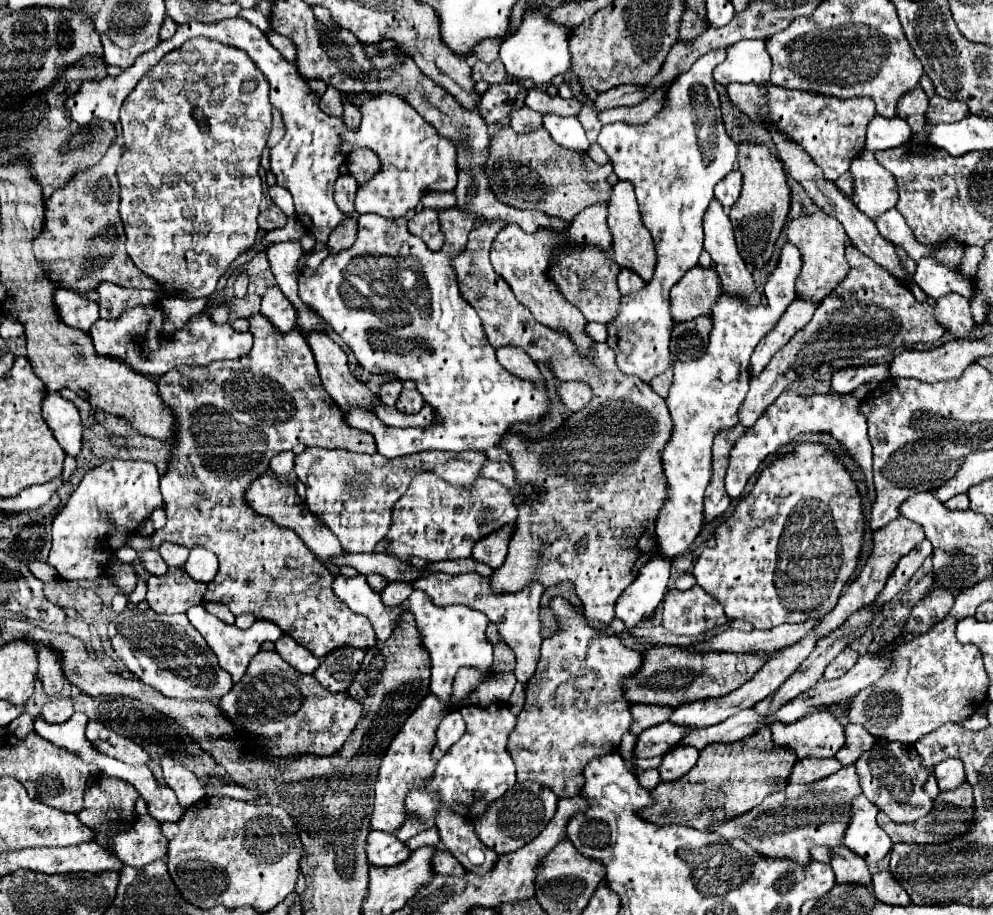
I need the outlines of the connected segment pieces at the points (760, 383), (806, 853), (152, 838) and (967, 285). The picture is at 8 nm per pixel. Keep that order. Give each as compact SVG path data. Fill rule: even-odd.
M847 245L845 257L851 265L845 281L841 281L835 291L819 303L813 319L791 337L791 341L771 359L771 363L759 375L749 379L749 393L739 409L741 425L751 427L761 413L789 389L791 383L813 377L815 369L823 363L831 363L835 359L889 363L901 351L915 349L917 345L933 345L945 333L933 317L933 307L927 303L917 303L903 281L895 279L887 269L851 245ZM889 317L899 321L887 321Z
M843 767L841 771L811 783L811 785L793 785L789 783L785 791L773 793L763 799L763 803L741 817L733 817L721 823L709 825L709 833L717 833L725 839L743 839L749 847L757 849L763 857L769 859L787 859L805 867L811 863L811 849L815 845L837 847L843 841L845 829L849 827L851 801L861 795L859 777L855 767Z
M143 815L135 819L129 831L109 839L109 845L125 865L145 867L151 861L165 859L169 841L165 841L161 825L151 815Z
M922 257L917 261L917 271L913 281L931 297L939 299L945 293L957 291L963 293L967 299L973 299L977 295L977 287L973 285L973 279L963 277L961 273L955 273L947 269L945 265L937 263L934 257Z

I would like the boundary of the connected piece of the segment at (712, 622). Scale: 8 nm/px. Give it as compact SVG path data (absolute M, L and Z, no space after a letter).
M699 585L689 591L667 591L663 599L663 627L675 635L701 635L727 623L723 607Z

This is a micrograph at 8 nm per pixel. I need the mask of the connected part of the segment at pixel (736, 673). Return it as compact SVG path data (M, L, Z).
M667 645L653 647L643 653L641 669L625 681L625 699L629 703L655 703L677 707L695 699L723 697L733 689L739 689L745 681L761 669L767 657L759 659L751 653L689 653L683 649L671 649Z

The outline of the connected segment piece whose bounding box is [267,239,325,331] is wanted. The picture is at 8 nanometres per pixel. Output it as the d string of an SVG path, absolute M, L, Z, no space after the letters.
M299 239L277 243L267 249L271 271L285 297L295 305L297 321L309 321L309 329L323 331L325 325L321 323L321 319L315 315L315 311L305 307L303 301L299 299L298 276L300 271L297 271L297 261L301 255L303 255L303 247Z

